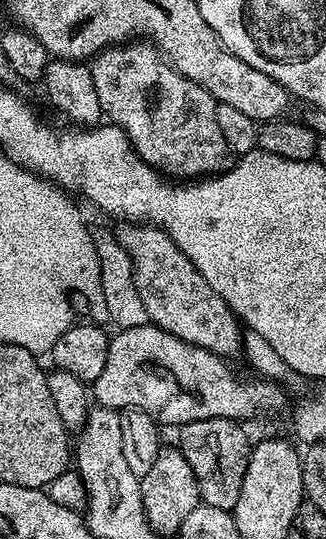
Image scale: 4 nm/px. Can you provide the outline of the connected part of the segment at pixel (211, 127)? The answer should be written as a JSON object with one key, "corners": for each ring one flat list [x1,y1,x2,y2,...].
{"corners":[[128,41,122,45,105,47,98,55,90,60,89,66,93,73,93,85,97,85,97,98,101,100,101,109,103,110,104,116,106,116,114,126,120,127,121,130,127,134,135,152,139,154,150,167,154,167,160,175,170,177,175,181,195,181,200,177,221,175,235,164,237,157,229,149,229,145,225,145,225,137,221,137,221,128,217,126,217,113,215,112,217,104,215,98,205,89,201,89,201,85,189,81,189,77,185,77,178,69,166,62,163,56,160,55,158,47,147,41]]}

